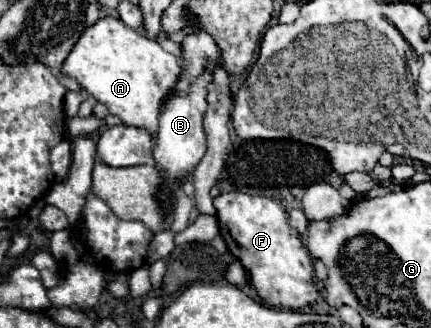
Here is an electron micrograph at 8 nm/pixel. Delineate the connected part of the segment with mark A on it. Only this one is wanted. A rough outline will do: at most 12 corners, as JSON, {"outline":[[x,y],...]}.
{"outline":[[102,16],[62,74],[126,126],[158,130],[180,62]]}

